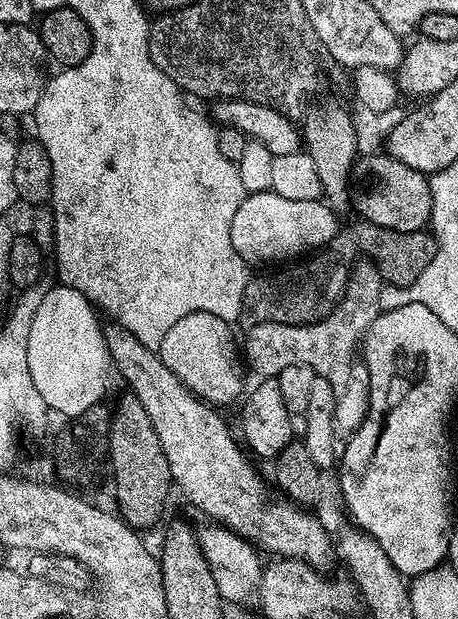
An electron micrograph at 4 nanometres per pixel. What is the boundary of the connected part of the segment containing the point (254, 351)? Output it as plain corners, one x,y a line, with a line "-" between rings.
362,259
351,269
346,290
342,293
342,298
338,300
337,307
324,319
320,319
311,325
288,325
286,323
250,325
246,333
246,353
244,349
244,361
249,372
251,369
256,375
255,378
258,379
278,379
281,378
280,375
285,369
294,369
297,365
303,365
304,368
311,369
309,371
311,374
328,379
328,383
332,383
335,393
345,394
348,379
356,364
356,354
359,352
362,338
366,336
368,327
372,327
374,320
382,314
380,291
383,284
378,268
369,260

